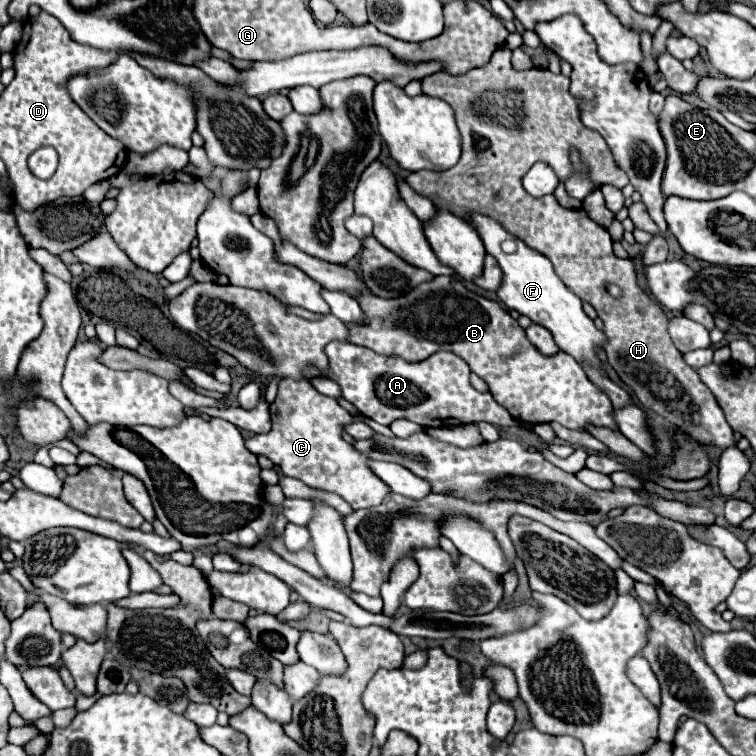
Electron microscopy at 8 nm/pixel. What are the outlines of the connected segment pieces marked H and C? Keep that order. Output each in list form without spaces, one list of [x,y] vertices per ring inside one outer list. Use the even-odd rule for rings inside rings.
[[[499,48],[491,56],[489,64],[485,64],[481,68],[473,68],[467,74],[451,76],[447,72],[435,72],[433,76],[427,76],[423,80],[423,92],[429,96],[443,98],[455,110],[457,126],[459,126],[459,132],[463,136],[463,154],[461,154],[459,162],[449,170],[411,172],[405,178],[405,182],[417,194],[429,198],[435,204],[435,208],[439,208],[439,210],[447,208],[447,212],[455,214],[457,218],[461,218],[469,224],[471,224],[471,214],[489,216],[489,218],[497,220],[503,228],[507,228],[509,234],[523,240],[529,248],[545,254],[553,262],[555,274],[563,280],[563,284],[571,292],[575,292],[581,300],[589,302],[597,310],[599,318],[605,324],[603,332],[609,340],[609,344],[605,344],[607,362],[619,374],[619,378],[633,390],[633,394],[641,402],[641,406],[657,412],[659,416],[669,420],[675,428],[685,432],[689,438],[699,440],[707,446],[715,446],[719,450],[737,446],[735,432],[733,432],[733,428],[729,428],[725,414],[721,412],[721,406],[717,404],[717,398],[713,396],[713,392],[709,392],[709,388],[705,388],[705,384],[697,376],[697,370],[691,368],[683,360],[683,354],[679,350],[675,350],[675,344],[671,342],[671,336],[667,330],[667,326],[669,326],[667,312],[637,284],[637,272],[635,272],[633,262],[621,260],[613,254],[609,232],[605,228],[601,228],[597,222],[589,220],[585,210],[563,208],[553,194],[533,198],[525,192],[525,188],[521,184],[521,176],[525,176],[527,170],[535,162],[551,164],[551,168],[555,170],[557,176],[563,176],[563,178],[571,176],[573,174],[573,164],[569,160],[571,148],[579,150],[581,162],[585,164],[589,178],[593,178],[597,184],[615,184],[617,188],[623,188],[629,182],[627,176],[621,172],[621,168],[617,168],[617,162],[613,160],[613,152],[609,150],[605,140],[597,132],[591,132],[589,128],[585,128],[581,124],[579,100],[569,92],[569,84],[571,84],[571,80],[567,76],[553,74],[553,72],[543,70],[543,68],[531,68],[531,70],[523,70],[523,72],[513,70],[509,48]],[[479,92],[481,94],[483,92],[499,92],[503,96],[507,96],[511,92],[519,94],[521,96],[521,112],[523,112],[523,118],[519,120],[519,124],[517,126],[503,126],[501,122],[489,120],[487,116],[483,116],[479,112],[481,98],[473,98]]]
[[[283,378],[277,388],[277,398],[271,402],[269,410],[273,422],[271,430],[245,442],[253,454],[263,454],[279,468],[283,466],[285,476],[343,496],[353,510],[377,506],[385,496],[391,494],[389,486],[379,476],[373,476],[373,470],[369,468],[371,458],[357,452],[343,440],[341,434],[345,418],[351,416],[335,398],[319,394],[305,380]]]

